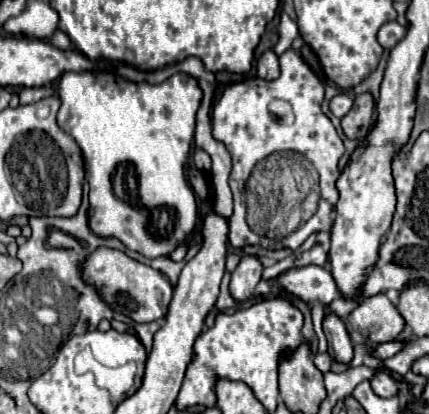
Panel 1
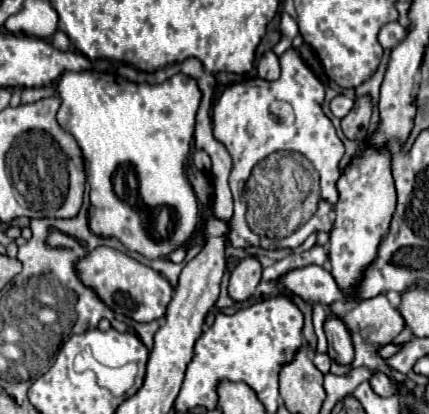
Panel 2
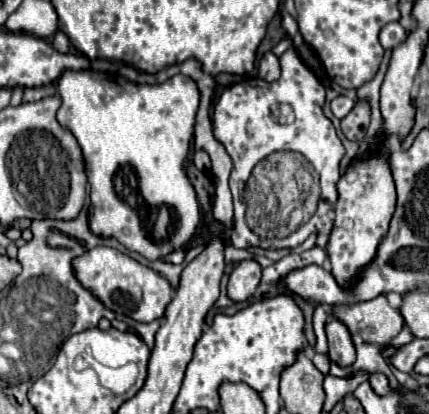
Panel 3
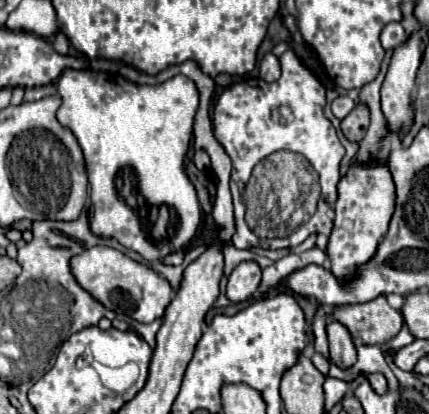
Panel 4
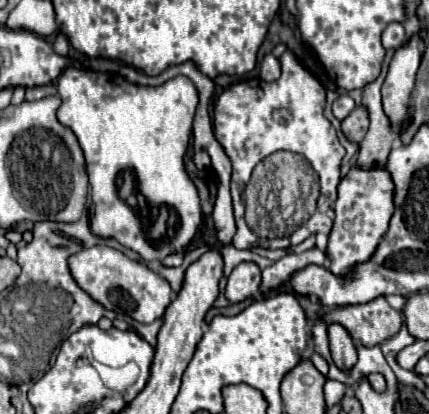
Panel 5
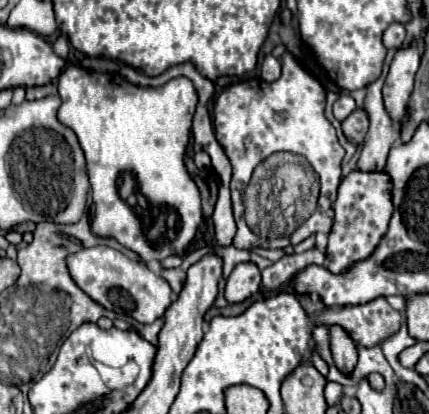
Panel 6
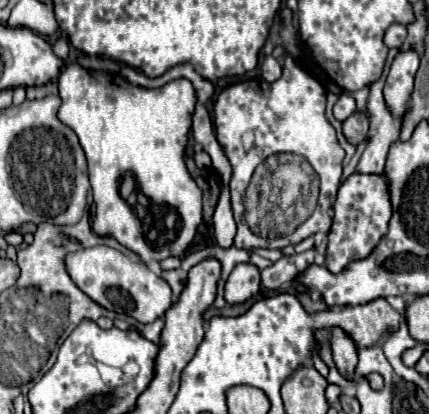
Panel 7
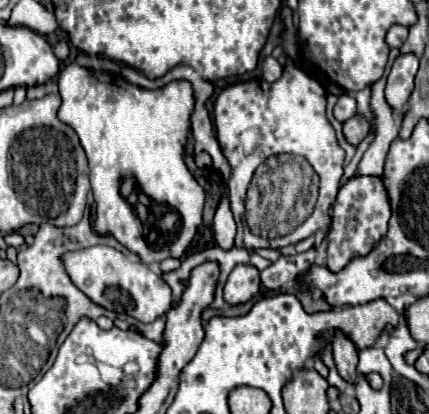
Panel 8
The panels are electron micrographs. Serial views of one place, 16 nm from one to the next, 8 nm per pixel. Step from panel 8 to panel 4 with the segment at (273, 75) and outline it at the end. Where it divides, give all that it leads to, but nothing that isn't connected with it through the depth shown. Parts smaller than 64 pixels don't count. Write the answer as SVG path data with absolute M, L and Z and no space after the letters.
M268 52L260 62L260 78L268 82L280 78L280 62L272 52Z

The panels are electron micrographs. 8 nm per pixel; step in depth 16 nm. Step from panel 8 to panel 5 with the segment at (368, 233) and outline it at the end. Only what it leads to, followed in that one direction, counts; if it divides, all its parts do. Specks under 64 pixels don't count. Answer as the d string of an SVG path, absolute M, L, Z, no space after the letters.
M354 166L338 184L338 200L334 204L334 212L334 228L330 232L326 250L330 272L336 276L348 276L356 264L372 258L372 252L376 252L380 238L388 230L388 222L394 212L392 178L388 176L388 170L384 166L374 166L368 170Z

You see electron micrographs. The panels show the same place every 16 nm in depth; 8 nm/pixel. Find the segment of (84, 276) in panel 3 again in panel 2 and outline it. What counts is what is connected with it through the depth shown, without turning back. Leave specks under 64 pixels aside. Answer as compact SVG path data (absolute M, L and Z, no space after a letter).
M100 246L92 250L84 260L78 262L80 278L86 286L94 288L96 294L118 314L130 316L136 322L152 322L166 314L166 308L172 298L170 282L156 270L146 264L136 262L120 250Z

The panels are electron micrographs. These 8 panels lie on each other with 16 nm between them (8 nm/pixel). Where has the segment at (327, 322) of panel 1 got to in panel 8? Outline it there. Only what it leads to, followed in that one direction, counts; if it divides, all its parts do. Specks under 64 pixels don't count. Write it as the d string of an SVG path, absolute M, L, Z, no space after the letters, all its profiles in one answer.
M332 330L332 354L334 354L334 362L336 362L340 376L346 378L348 382L354 382L358 352L352 340L348 340L348 336L344 336L344 332L340 330Z

